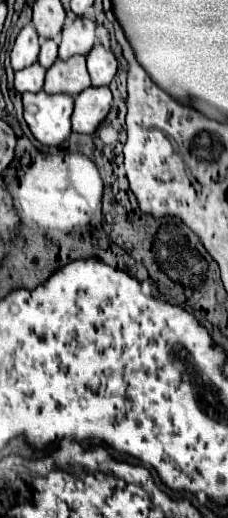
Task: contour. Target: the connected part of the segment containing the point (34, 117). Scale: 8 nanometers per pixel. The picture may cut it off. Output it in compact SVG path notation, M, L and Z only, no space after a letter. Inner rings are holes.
M45 91L23 93L23 107L25 121L37 141L45 145L59 145L69 137L73 113L71 95L49 95Z

